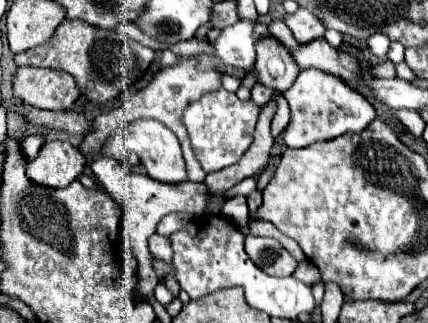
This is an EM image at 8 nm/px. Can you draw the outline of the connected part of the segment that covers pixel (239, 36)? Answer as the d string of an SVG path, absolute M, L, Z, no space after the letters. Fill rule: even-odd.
M241 19L239 23L225 27L213 43L215 51L211 55L197 57L201 69L217 69L219 63L225 63L249 71L255 63L255 41L251 39L253 25L255 21Z

